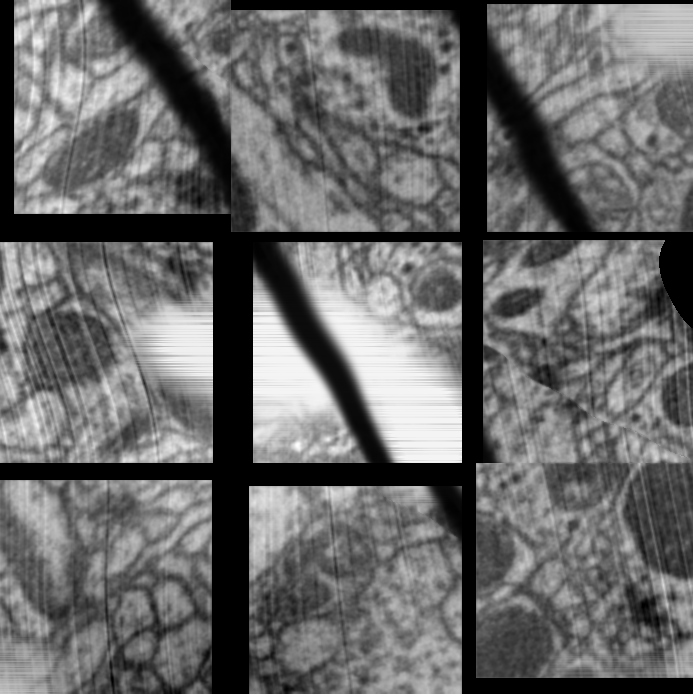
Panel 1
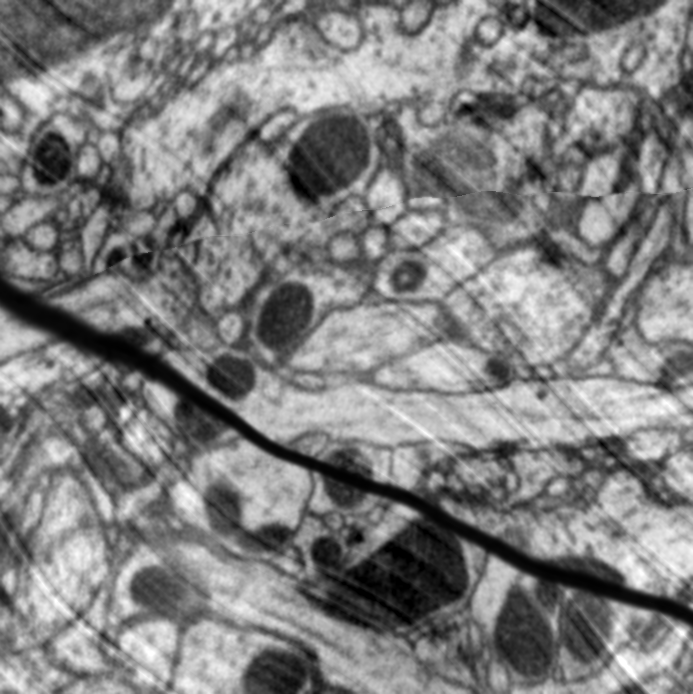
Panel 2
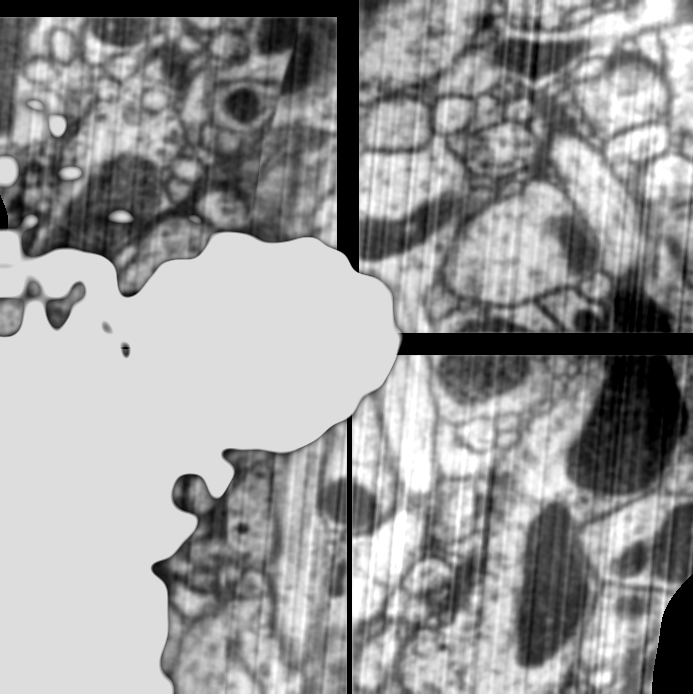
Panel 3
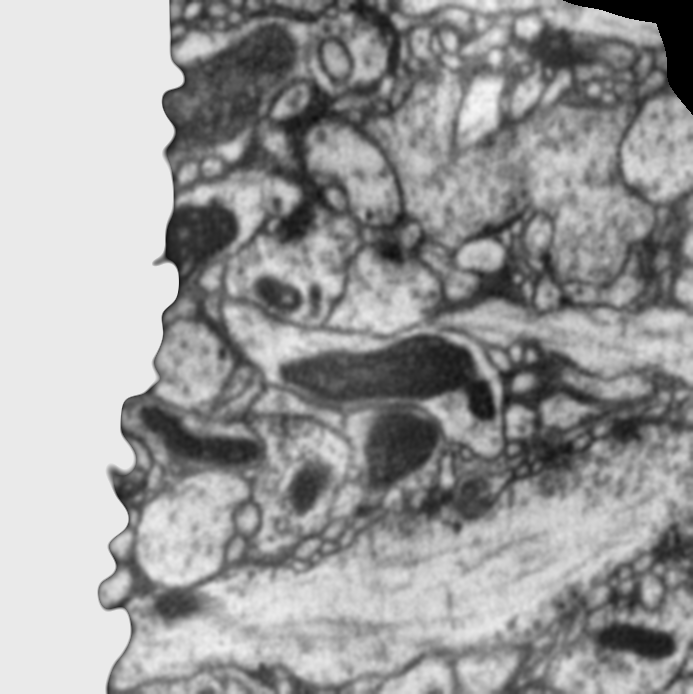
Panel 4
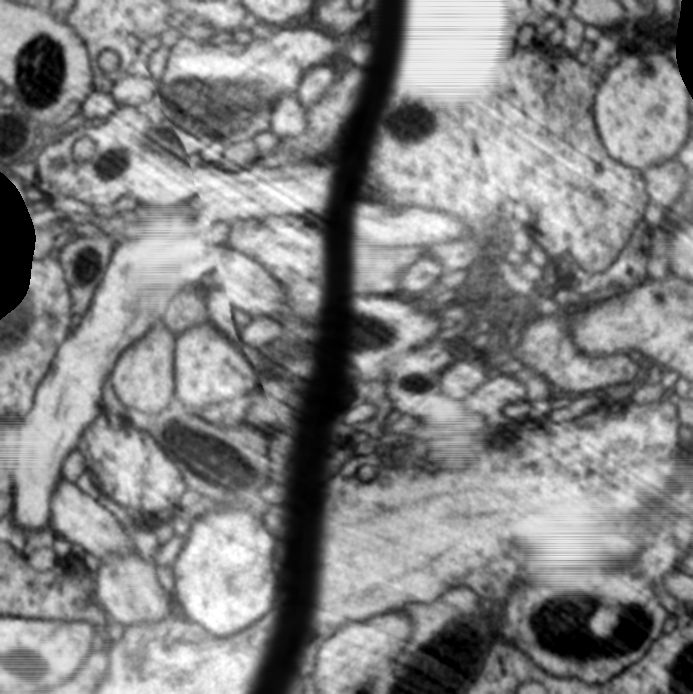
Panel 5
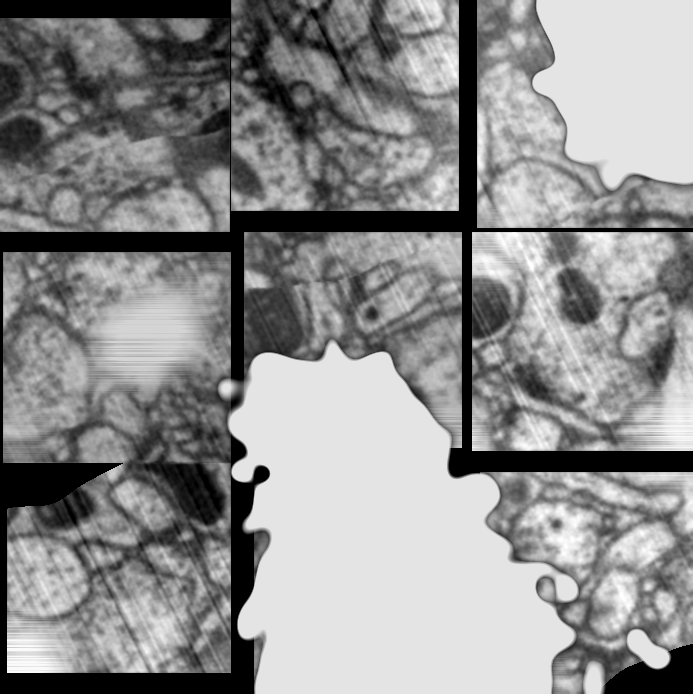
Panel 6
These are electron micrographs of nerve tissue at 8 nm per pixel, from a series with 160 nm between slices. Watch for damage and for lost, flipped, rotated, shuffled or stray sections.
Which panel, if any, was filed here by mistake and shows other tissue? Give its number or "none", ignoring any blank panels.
1

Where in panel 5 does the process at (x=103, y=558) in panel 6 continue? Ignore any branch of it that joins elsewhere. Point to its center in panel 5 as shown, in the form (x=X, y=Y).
(x=663, y=184)

